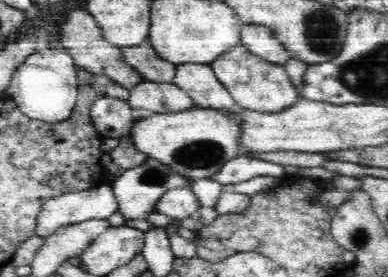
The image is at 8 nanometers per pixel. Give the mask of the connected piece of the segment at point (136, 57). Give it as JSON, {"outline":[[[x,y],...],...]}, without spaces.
{"outline":[[[147,39],[142,44],[121,47],[123,61],[138,72],[144,80],[155,83],[172,83],[177,65],[160,58]]]}

